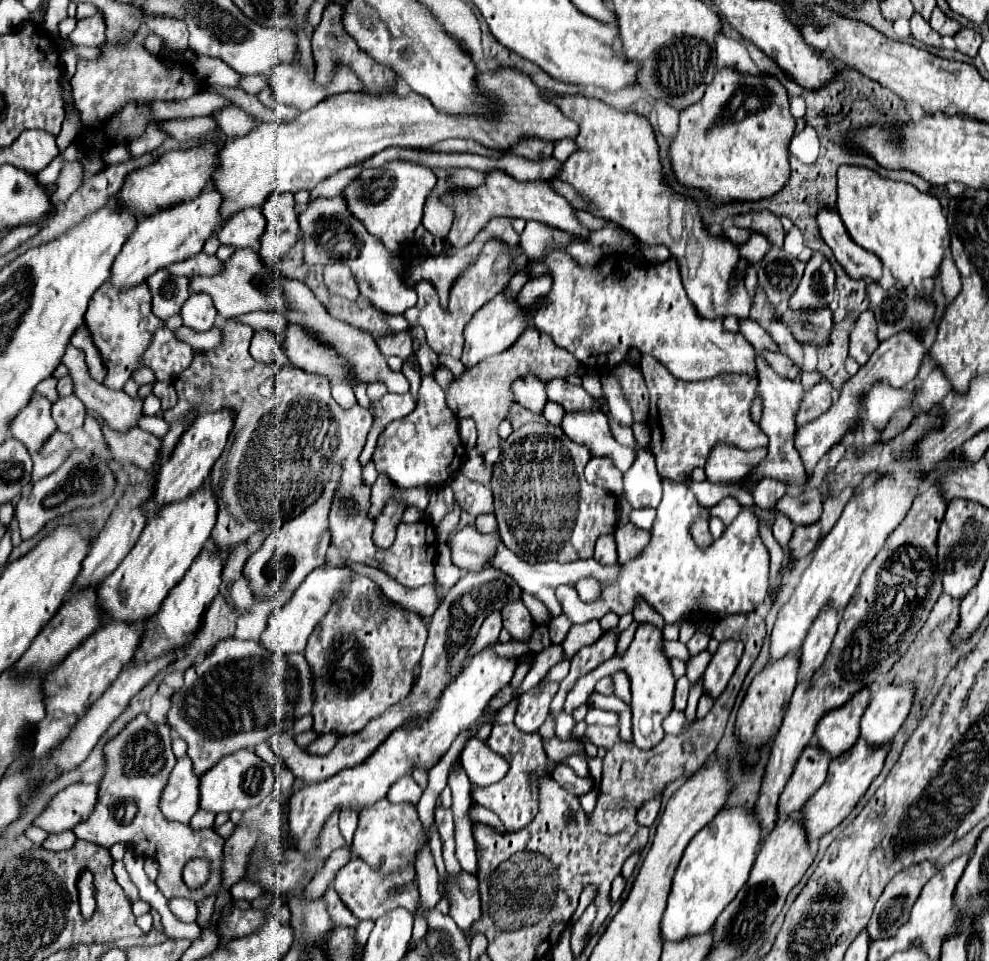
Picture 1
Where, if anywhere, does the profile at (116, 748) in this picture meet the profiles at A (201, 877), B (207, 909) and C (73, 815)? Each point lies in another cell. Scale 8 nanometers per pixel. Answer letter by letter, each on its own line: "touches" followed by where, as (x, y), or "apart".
A: touches (206, 880)
B: touches (206, 897)
C: touches (93, 809)

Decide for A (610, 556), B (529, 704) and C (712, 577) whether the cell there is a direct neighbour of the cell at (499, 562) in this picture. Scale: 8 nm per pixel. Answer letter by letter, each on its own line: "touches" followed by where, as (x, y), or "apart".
A: touches (603, 563)
B: apart
C: touches (557, 599)

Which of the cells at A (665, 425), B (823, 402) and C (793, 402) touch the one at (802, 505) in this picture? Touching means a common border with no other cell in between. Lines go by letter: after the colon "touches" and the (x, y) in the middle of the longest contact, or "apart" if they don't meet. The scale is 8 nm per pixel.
A: apart
B: apart
C: touches (797, 489)

